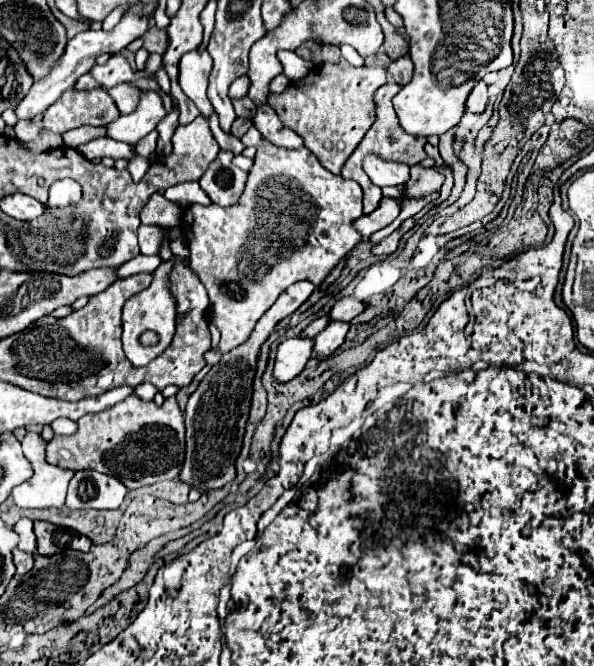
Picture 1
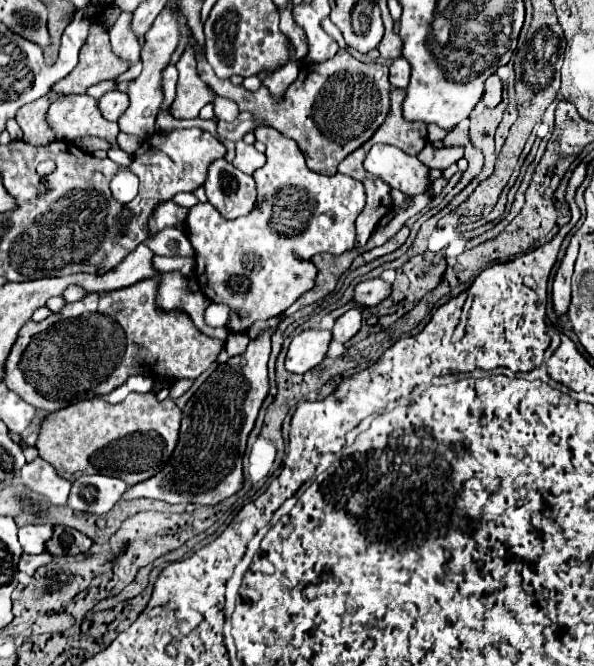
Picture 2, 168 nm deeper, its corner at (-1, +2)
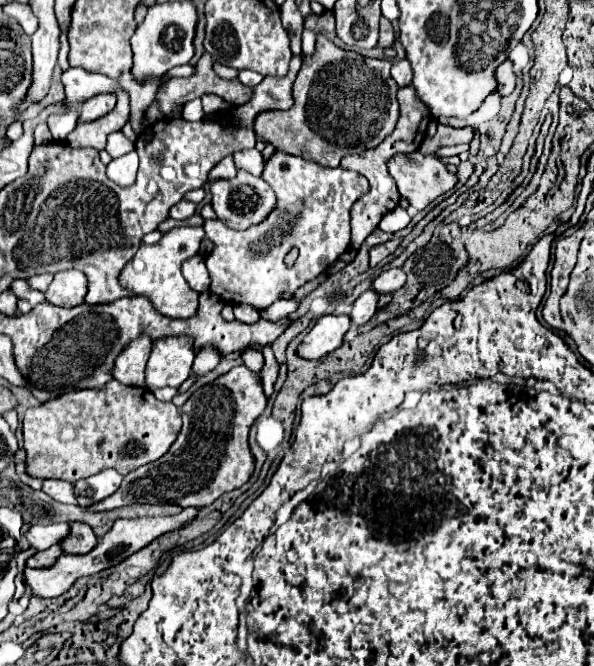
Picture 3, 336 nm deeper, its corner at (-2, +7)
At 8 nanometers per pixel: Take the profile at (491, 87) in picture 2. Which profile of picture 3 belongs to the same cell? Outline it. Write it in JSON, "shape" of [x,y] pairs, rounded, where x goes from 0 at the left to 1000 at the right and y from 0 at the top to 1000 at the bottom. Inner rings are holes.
{"shape":[[[852,90],[852,93],[845,93],[845,96],[838,99],[838,105],[835,105],[835,120],[838,120],[835,138],[838,138],[842,144],[859,144],[862,135],[865,135],[865,129],[869,129],[869,114],[865,114],[865,108],[862,108],[859,90]]]}

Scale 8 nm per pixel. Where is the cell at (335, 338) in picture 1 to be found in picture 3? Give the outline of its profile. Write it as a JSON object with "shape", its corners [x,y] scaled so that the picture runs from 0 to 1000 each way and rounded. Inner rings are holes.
{"shape":[[[620,435],[609,444],[603,444],[603,450],[596,453],[593,468],[589,468],[593,489],[613,489],[630,474],[633,456],[636,456],[636,441],[630,435]]]}

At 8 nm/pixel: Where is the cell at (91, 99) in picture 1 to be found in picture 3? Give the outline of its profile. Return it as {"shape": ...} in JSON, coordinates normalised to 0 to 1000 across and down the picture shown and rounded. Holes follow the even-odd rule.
{"shape":[[[202,195],[199,198],[189,198],[182,201],[182,216],[178,216],[178,228],[189,234],[189,237],[199,237],[199,234],[209,234],[215,228],[226,225],[226,213],[219,207],[212,207]]]}

